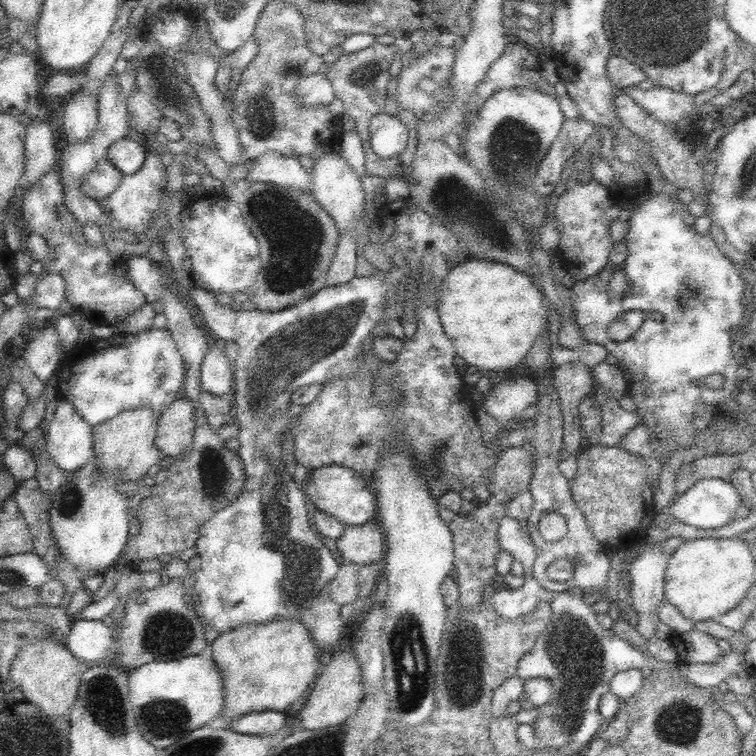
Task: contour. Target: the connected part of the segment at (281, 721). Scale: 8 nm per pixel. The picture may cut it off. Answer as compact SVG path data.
M263 711L262 713L249 713L239 720L230 722L226 728L236 730L240 734L274 737L284 726L286 726L284 712Z

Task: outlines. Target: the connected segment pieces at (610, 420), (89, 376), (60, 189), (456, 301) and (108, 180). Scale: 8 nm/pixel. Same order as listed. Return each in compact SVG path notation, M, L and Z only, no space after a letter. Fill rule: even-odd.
M610 396L601 404L601 409L600 436L596 441L590 441L588 445L621 448L628 432L641 423L640 417L635 411L624 410L619 400Z
M150 328L142 330L136 336L116 334L108 339L91 338L76 344L61 361L55 384L59 397L70 402L76 414L90 426L96 426L122 414L124 410L149 408L158 418L178 398L186 378L184 359L177 349L171 332L165 329Z
M54 168L48 172L40 183L24 190L24 200L22 204L22 215L28 223L33 234L41 236L48 245L47 255L43 263L50 274L59 274L66 283L66 301L68 301L72 310L80 312L84 319L92 323L92 326L110 326L124 322L128 316L133 315L139 309L147 304L145 295L138 290L128 277L126 271L126 257L112 256L105 243L92 245L82 231L76 218L68 211L64 201L64 185L61 182L61 171Z
M470 260L450 267L438 287L438 313L456 354L470 366L500 371L524 361L539 334L548 328L550 308L528 276L502 262Z
M102 158L96 167L84 180L80 186L81 192L92 198L94 201L102 201L114 193L120 185L125 175L109 162L107 158Z

